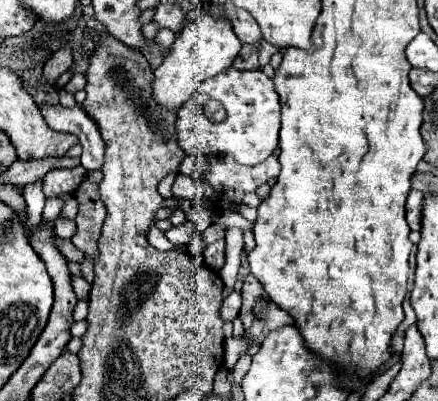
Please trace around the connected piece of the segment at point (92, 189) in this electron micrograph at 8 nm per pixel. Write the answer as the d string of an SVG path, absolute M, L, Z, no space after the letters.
M87 172L87 178L83 184L75 190L75 198L79 202L79 214L75 218L77 222L77 234L71 238L71 242L85 254L85 258L79 262L81 276L91 284L93 282L93 260L97 256L97 240L101 236L101 226L105 220L105 204L99 196L99 182L103 174Z

